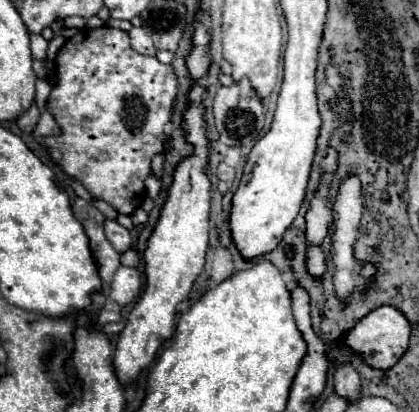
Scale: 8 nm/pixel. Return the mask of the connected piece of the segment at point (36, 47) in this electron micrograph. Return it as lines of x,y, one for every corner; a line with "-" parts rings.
32,33
30,39
32,39
32,55
36,59
44,59
46,57
46,49
48,49
48,41
42,35
36,35
36,33

